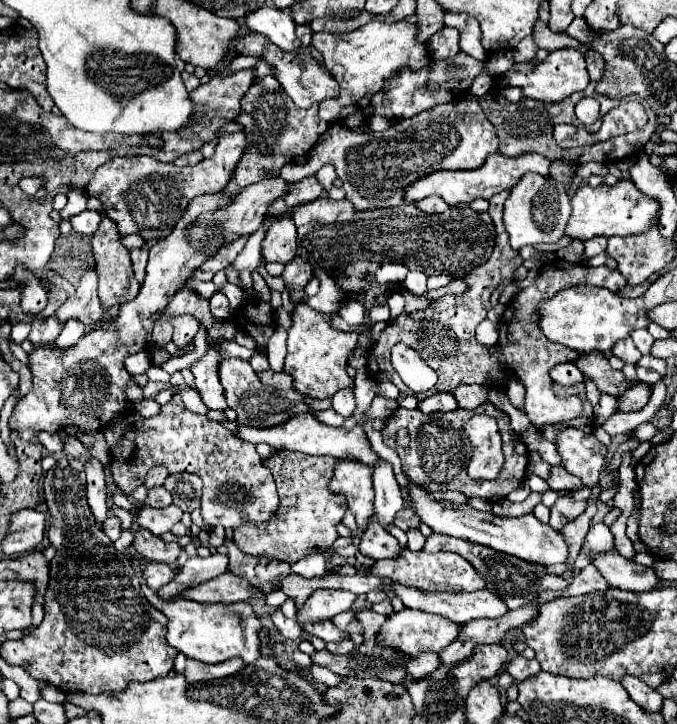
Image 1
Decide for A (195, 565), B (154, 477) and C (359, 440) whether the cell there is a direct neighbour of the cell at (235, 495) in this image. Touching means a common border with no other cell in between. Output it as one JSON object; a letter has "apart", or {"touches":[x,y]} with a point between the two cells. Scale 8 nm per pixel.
{"A":"apart","B":{"touches":[154,466]},"C":{"touches":[244,440]}}

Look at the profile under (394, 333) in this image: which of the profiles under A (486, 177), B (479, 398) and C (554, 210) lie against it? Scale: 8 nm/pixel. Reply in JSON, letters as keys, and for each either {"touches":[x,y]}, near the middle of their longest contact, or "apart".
{"A":{"touches":[498,192]},"B":{"touches":[467,384]},"C":{"touches":[504,226]}}

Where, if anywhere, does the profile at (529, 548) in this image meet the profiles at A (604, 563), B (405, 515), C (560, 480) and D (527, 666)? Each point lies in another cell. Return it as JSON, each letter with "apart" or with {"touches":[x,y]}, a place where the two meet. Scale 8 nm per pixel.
{"A":"apart","B":{"touches":[415,514]},"C":"apart","D":"apart"}

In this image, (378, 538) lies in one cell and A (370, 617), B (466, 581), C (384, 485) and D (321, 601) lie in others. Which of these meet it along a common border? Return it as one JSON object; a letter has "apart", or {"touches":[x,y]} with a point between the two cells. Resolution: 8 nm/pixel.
{"A":"apart","B":{"touches":[388,557]},"C":{"touches":[379,525]},"D":"apart"}

